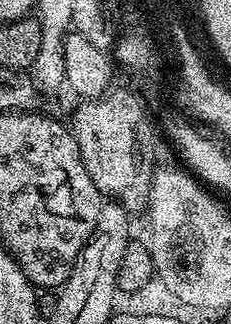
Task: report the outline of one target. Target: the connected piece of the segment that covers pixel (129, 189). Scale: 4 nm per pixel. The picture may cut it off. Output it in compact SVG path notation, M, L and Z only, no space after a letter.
M111 88L98 98L87 98L77 103L74 110L72 133L80 148L84 168L92 176L92 184L107 199L117 200L131 212L145 207L146 196L154 182L155 129L147 123L142 105L136 96Z

